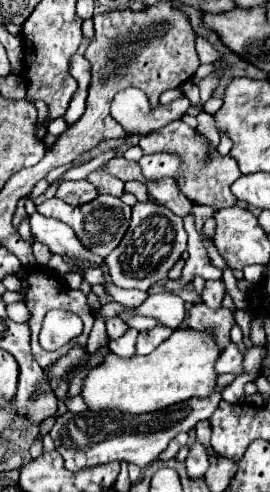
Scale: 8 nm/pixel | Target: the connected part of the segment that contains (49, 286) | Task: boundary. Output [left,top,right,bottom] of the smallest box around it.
[19,265,95,367]

